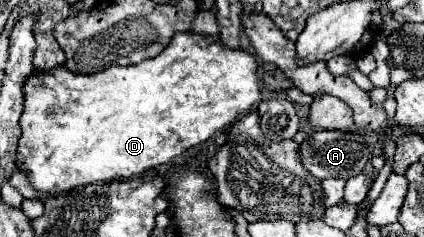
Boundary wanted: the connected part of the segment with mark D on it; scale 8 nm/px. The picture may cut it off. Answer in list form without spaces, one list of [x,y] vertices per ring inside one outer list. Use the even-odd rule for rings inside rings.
[[[177,32],[169,46],[157,54],[155,58],[143,60],[141,64],[133,64],[133,66],[111,66],[105,68],[103,72],[97,74],[73,74],[67,68],[59,66],[53,68],[47,74],[31,74],[25,82],[25,108],[21,114],[21,140],[17,146],[17,168],[21,168],[29,178],[31,184],[41,190],[41,192],[49,192],[49,194],[59,194],[59,192],[69,192],[77,186],[87,186],[87,184],[99,184],[99,182],[111,182],[115,178],[131,178],[131,176],[139,176],[141,172],[145,172],[147,168],[157,168],[163,166],[167,162],[171,162],[175,156],[183,154],[185,150],[203,144],[205,140],[209,140],[213,134],[217,134],[219,130],[227,128],[229,124],[235,122],[235,118],[243,116],[245,112],[251,110],[251,106],[257,106],[261,102],[261,78],[259,78],[259,66],[257,66],[257,58],[249,52],[245,52],[243,48],[229,48],[227,44],[221,42],[219,36],[215,36],[213,42],[207,40],[207,34],[195,34],[195,32]]]

